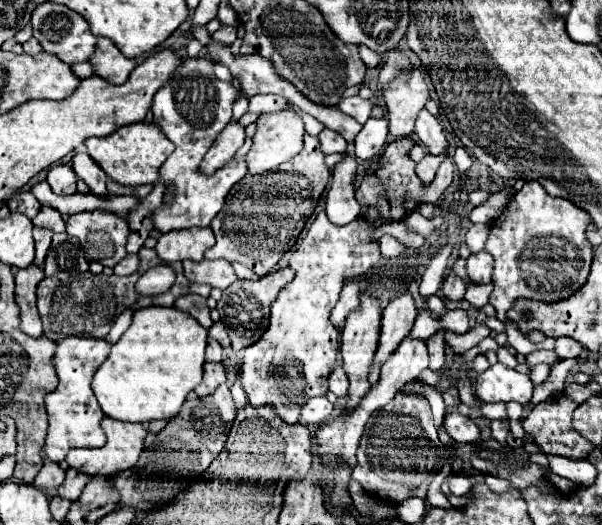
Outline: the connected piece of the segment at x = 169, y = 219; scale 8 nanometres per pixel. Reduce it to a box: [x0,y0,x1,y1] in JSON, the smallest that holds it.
[152,56,246,232]

